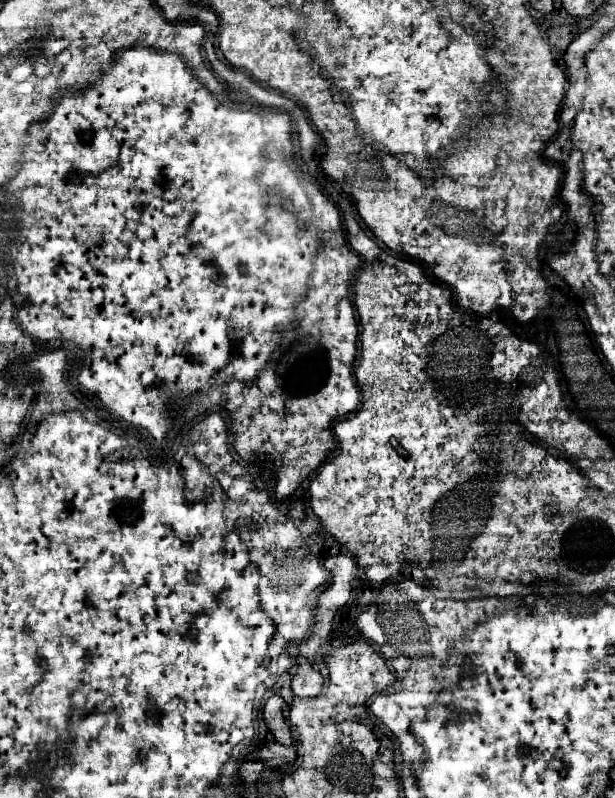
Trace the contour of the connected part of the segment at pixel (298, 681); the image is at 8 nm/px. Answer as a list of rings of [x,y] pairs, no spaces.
[[[298,656],[298,672],[294,674],[292,678],[292,692],[294,696],[316,696],[323,687],[323,677],[320,676],[320,672],[316,672],[308,658],[304,656]]]

